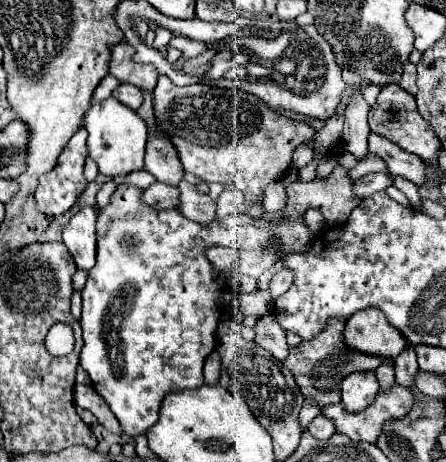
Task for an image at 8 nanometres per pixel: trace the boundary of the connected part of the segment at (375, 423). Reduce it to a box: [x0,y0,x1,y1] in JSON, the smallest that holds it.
[323,384,417,444]

